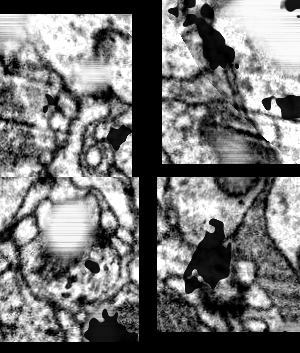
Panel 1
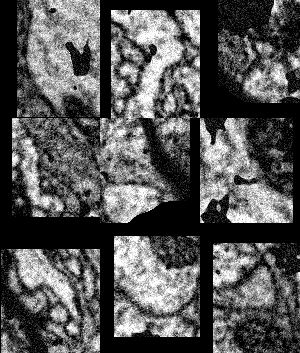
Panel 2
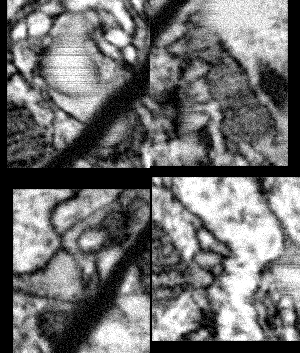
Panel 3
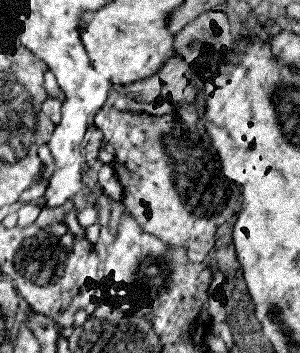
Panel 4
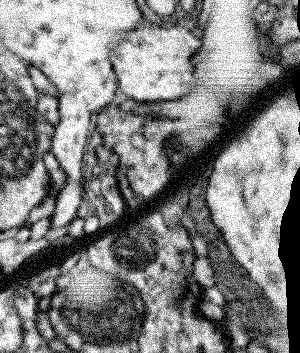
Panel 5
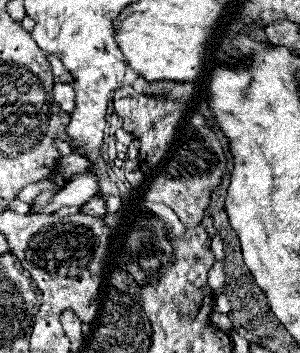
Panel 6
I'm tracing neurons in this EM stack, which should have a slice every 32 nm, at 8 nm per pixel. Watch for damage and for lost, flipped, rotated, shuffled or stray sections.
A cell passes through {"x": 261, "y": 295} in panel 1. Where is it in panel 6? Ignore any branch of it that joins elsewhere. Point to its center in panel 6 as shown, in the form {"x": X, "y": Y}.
{"x": 217, "y": 272}

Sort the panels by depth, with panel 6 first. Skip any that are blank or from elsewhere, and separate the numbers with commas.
6, 5, 4, 3, 2, 1

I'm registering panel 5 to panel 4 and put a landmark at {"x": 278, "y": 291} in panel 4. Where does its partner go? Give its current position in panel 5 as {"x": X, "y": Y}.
{"x": 269, "y": 260}

